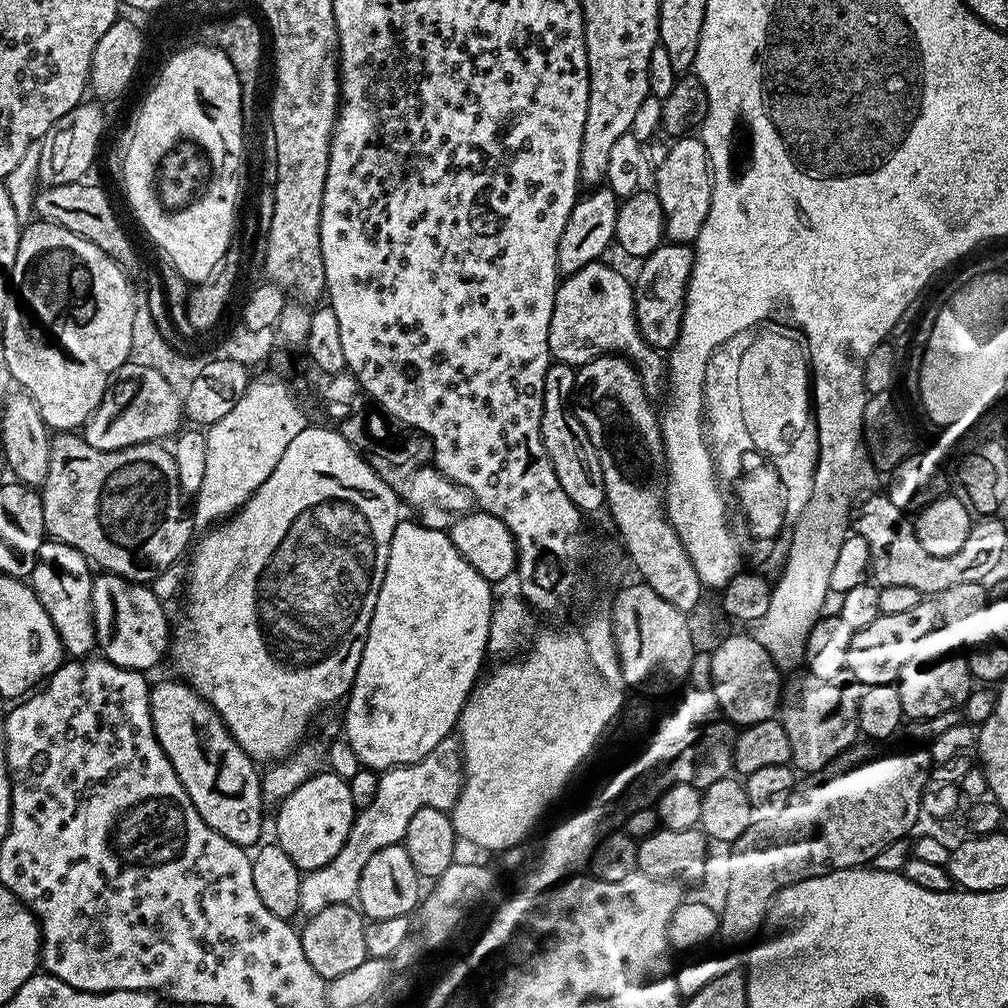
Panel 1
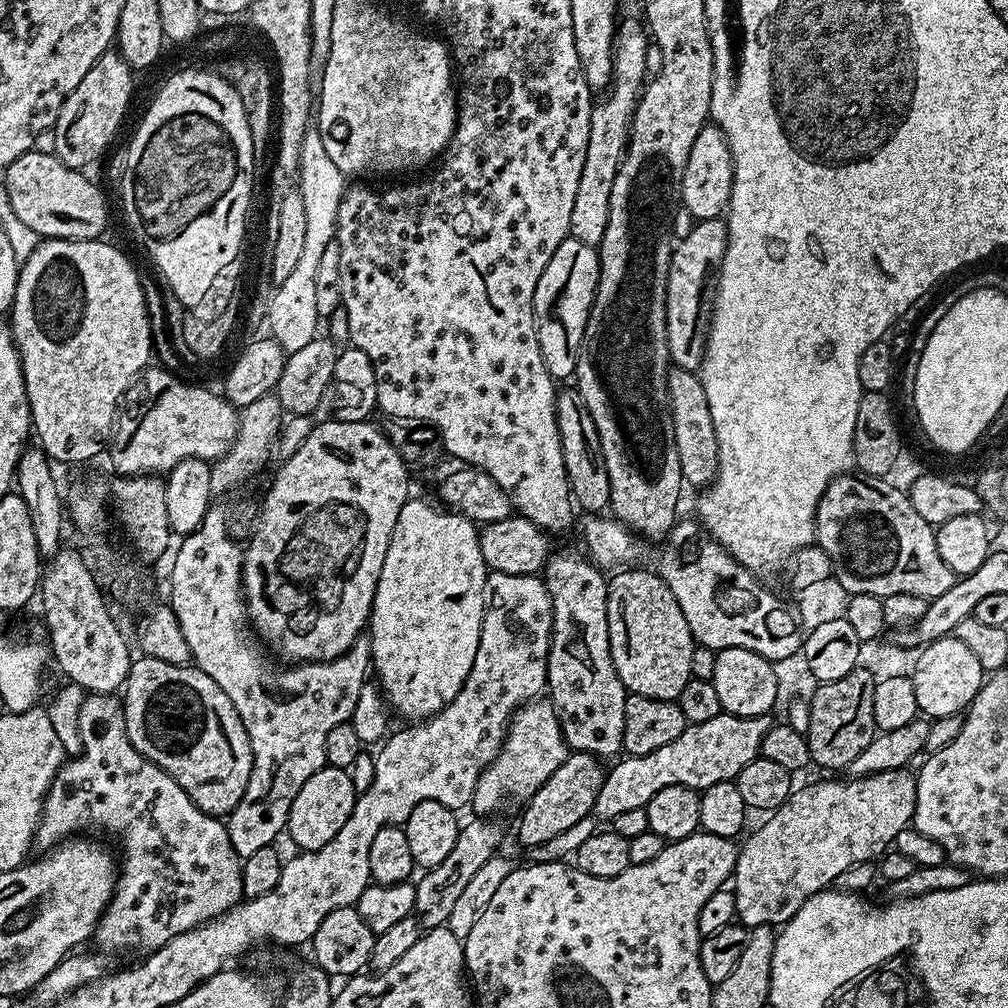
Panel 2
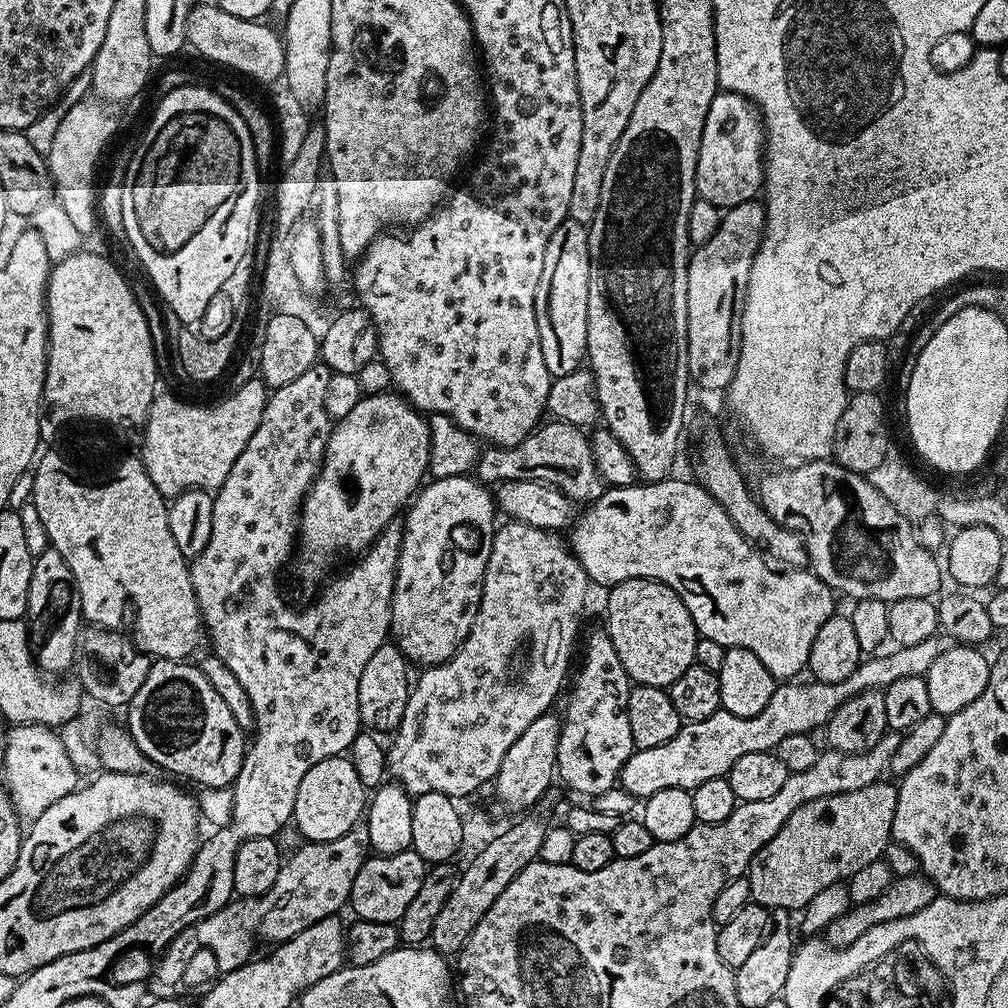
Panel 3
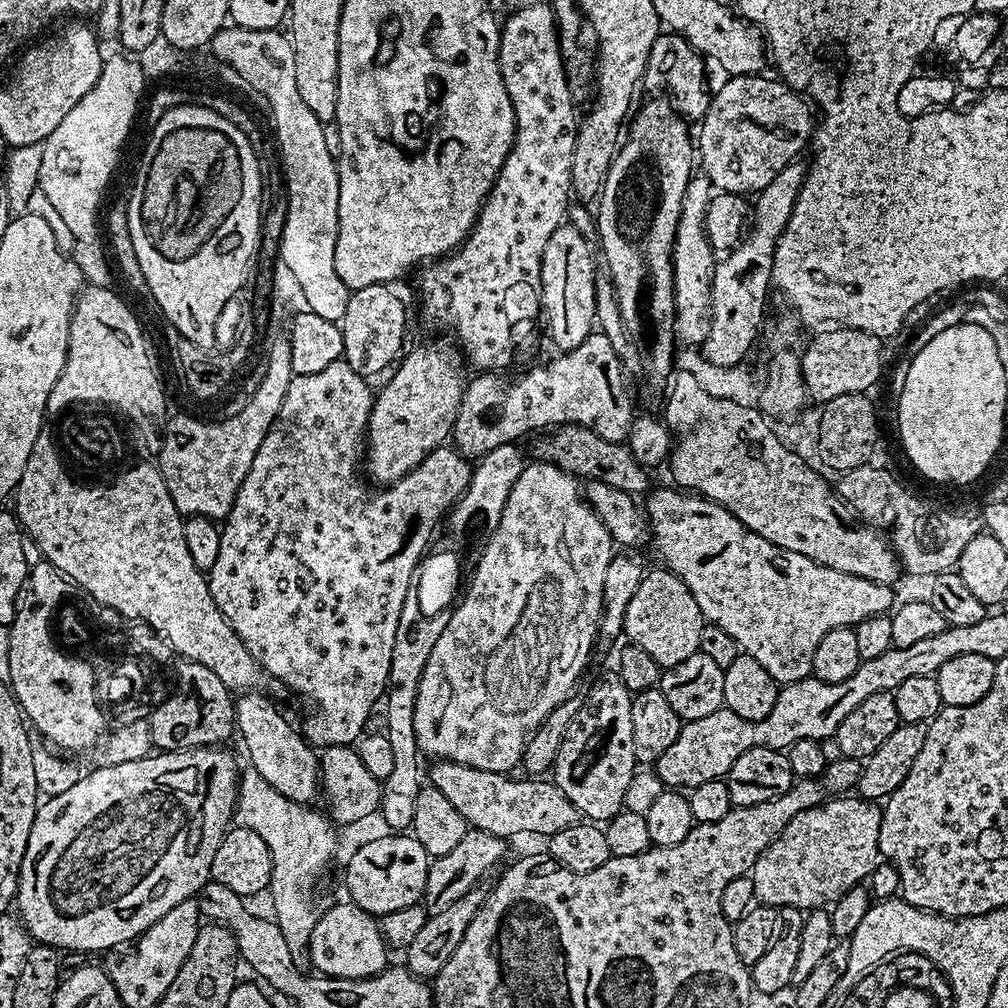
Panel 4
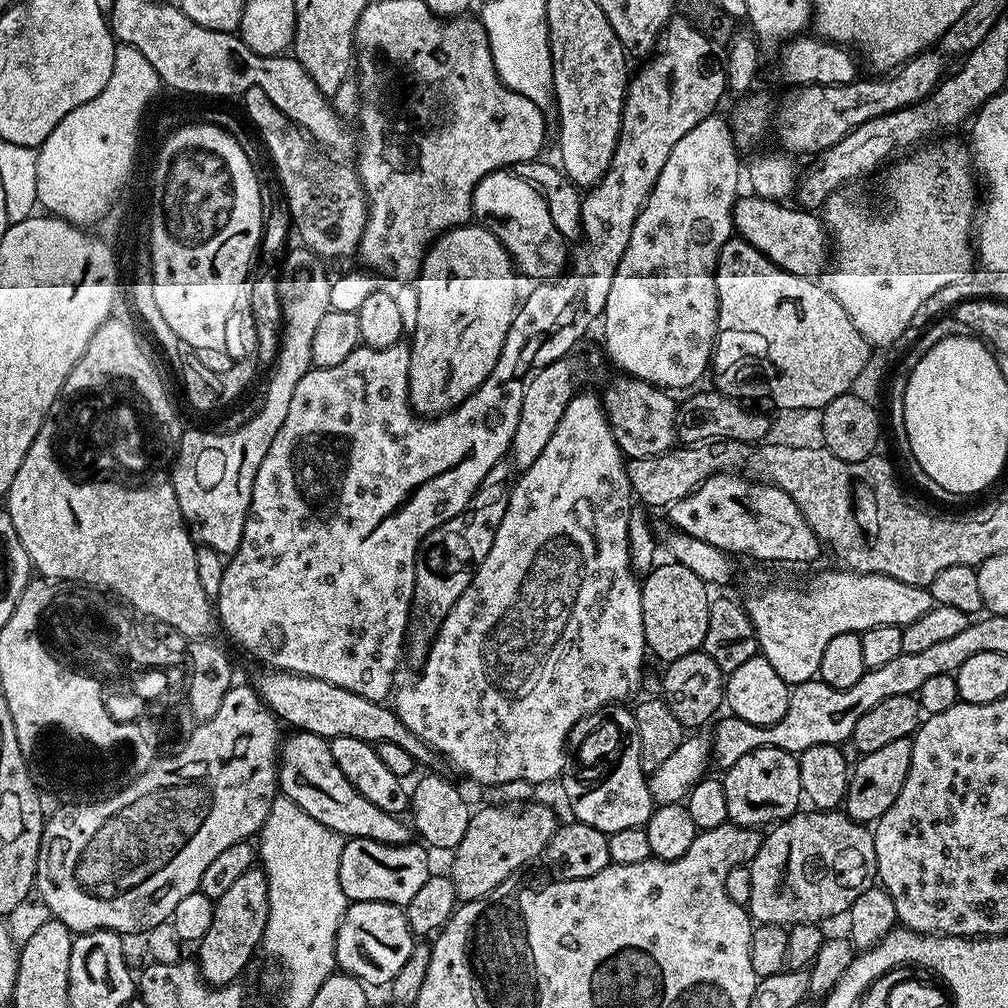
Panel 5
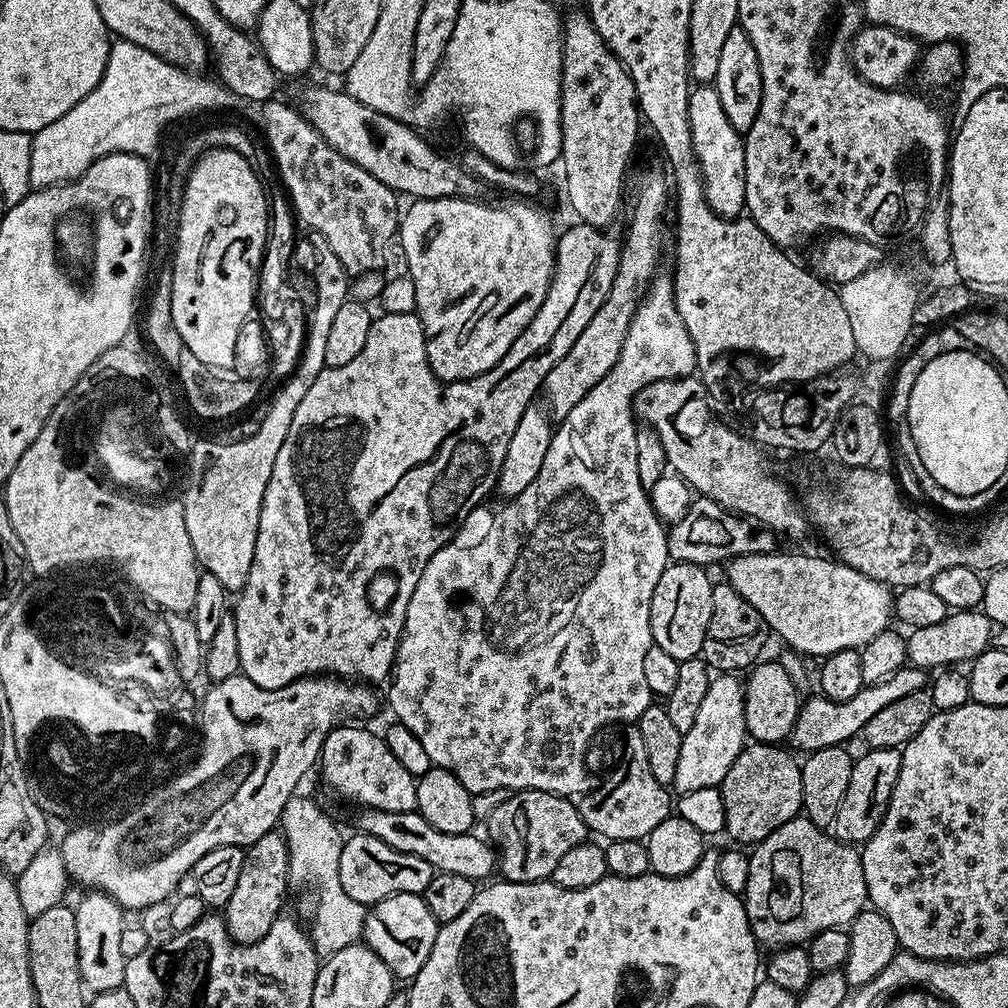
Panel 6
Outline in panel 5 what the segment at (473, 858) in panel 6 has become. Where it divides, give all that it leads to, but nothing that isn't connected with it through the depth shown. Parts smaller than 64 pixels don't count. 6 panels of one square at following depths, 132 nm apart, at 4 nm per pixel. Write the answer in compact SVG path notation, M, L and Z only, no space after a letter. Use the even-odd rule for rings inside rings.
M299 730L291 735L278 748L278 788L284 798L296 803L315 821L343 838L373 840L383 844L413 843L413 829L407 823L404 825L397 813L382 810L374 806L374 802L366 802L366 798L354 790L346 774L338 770L338 762L334 762L329 741L323 740L318 734Z

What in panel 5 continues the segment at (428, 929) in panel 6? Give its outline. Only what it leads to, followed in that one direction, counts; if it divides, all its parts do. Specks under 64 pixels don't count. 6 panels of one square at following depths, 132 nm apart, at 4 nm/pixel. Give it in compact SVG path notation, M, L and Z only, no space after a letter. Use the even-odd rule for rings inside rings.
M373 900L349 903L344 920L338 926L336 967L343 975L353 976L365 986L391 985L394 974L406 966L414 947L407 911L401 905Z

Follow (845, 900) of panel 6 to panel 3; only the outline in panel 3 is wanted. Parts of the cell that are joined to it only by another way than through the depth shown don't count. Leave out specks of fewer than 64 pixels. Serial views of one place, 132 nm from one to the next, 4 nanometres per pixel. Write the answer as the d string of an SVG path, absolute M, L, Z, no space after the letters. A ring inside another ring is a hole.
M879 780L850 794L828 795L800 806L794 810L794 814L790 814L790 818L786 818L782 830L778 830L778 834L774 834L774 838L770 838L770 842L766 842L758 854L754 854L746 873L751 899L769 910L802 910L826 886L845 881L867 863L881 859L885 847L892 840L896 805L897 787L886 783L886 780Z

